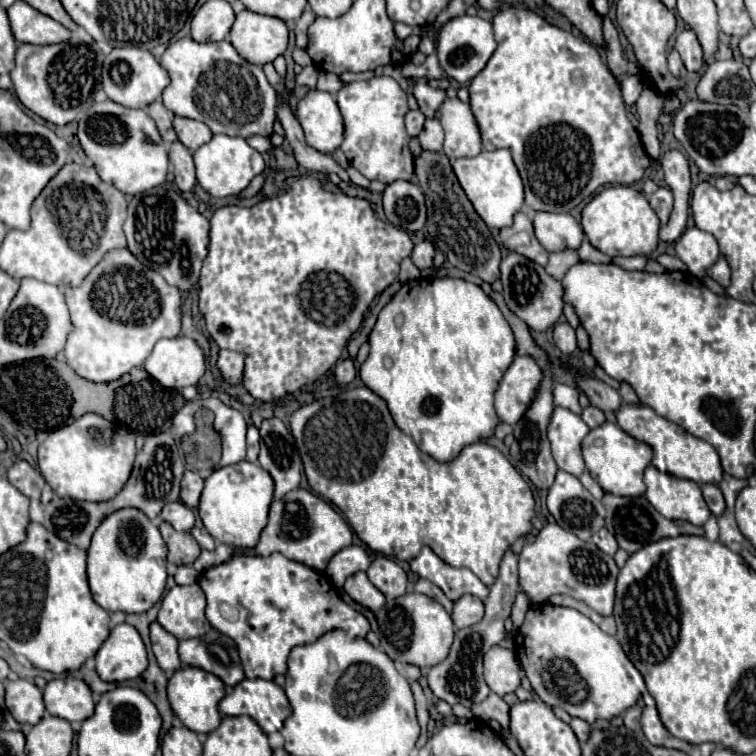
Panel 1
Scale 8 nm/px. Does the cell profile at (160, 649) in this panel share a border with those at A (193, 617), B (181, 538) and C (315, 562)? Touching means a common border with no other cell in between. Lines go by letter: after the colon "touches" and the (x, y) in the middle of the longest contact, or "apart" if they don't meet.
A: touches (167, 630)
B: apart
C: apart

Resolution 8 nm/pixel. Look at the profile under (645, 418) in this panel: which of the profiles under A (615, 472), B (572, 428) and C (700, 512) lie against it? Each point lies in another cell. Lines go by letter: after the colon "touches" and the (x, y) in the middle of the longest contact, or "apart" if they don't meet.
A: touches (635, 439)
B: apart
C: touches (674, 475)

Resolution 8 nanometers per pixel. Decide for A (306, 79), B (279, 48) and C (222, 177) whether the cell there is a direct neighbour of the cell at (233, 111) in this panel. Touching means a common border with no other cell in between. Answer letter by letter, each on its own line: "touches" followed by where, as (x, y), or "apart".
A: apart
B: touches (241, 55)
C: touches (230, 135)

